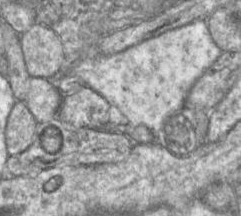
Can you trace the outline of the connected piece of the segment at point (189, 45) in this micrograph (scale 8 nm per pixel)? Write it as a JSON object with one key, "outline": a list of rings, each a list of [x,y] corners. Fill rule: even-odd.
{"outline":[[[197,19],[113,55],[90,49],[68,75],[81,78],[116,107],[126,125],[143,125],[156,135],[171,115],[185,108],[190,89],[222,52],[211,37],[206,19]]]}

